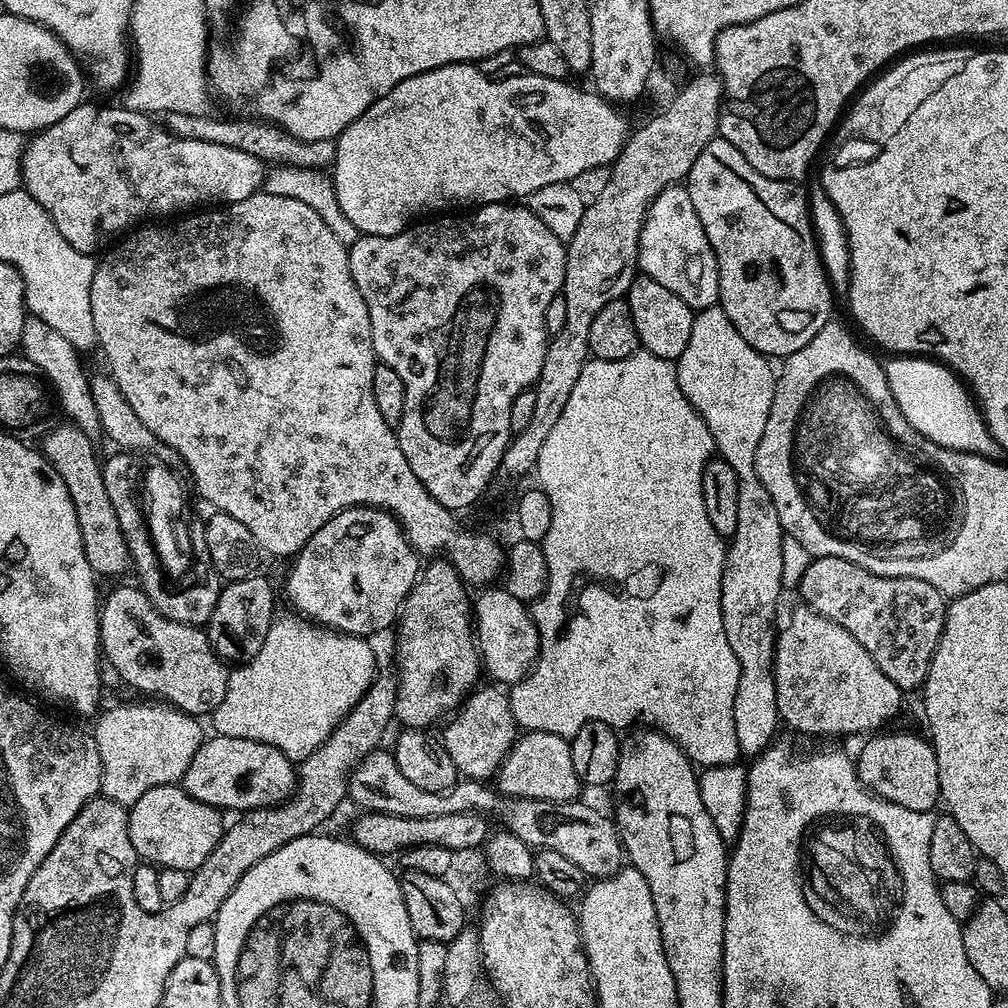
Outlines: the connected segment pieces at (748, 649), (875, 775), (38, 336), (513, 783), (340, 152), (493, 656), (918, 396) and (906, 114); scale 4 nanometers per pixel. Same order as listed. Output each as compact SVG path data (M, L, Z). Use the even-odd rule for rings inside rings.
M718 306L714 308L701 308L693 315L692 325L690 326L690 342L686 342L686 350L682 350L680 359L675 361L676 377L678 378L678 386L682 390L682 394L686 394L690 406L694 406L694 410L706 422L706 426L716 443L716 452L719 459L726 461L734 470L734 474L738 474L738 526L730 538L724 558L724 573L722 574L722 626L726 626L726 638L730 641L730 650L734 650L734 658L738 658L738 666L740 667L738 690L734 690L734 732L738 734L738 744L741 753L745 757L748 756L748 758L759 756L765 748L769 747L777 739L776 727L781 727L782 724L780 711L778 710L776 679L774 678L772 667L776 661L776 637L778 635L776 607L780 604L780 592L783 593L785 591L783 584L782 548L786 533L782 522L778 518L778 509L774 506L774 498L770 498L770 490L766 490L766 486L762 486L762 478L758 478L758 474L756 473L758 442L762 442L762 433L766 430L766 418L770 418L770 406L774 402L774 390L776 389L778 372L775 367L772 369L772 364L773 361L769 357L762 355L758 350L754 350L754 346L750 346L750 342L746 342L746 338L742 338L742 334L738 334L738 330L734 330L734 322L730 322L730 318L726 318L726 314Z
M887 732L865 739L868 741L861 746L860 756L855 757L858 778L868 791L875 792L884 800L915 812L931 813L932 807L941 803L938 758L931 743L912 732Z
M33 316L25 319L19 347L33 367L50 380L62 410L67 415L65 417L84 433L91 436L99 435L100 419L94 405L91 379L82 366L79 349L46 322Z
M529 732L517 735L494 777L494 788L501 796L517 796L531 800L549 800L551 804L567 804L581 794L578 770L574 770L574 754L569 737L553 732Z
M475 63L447 64L438 66L434 70L426 70L422 74L414 74L414 78L406 78L398 82L385 96L375 100L365 112L346 130L341 132L334 141L336 147L336 165L330 168L332 185L338 198L338 206L342 206L342 214L354 222L357 233L366 236L393 236L403 232L423 212L440 214L445 211L447 204L468 204L479 206L482 204L503 204L513 198L527 198L533 196L542 186L547 184L566 184L576 182L583 172L591 168L611 165L616 155L624 149L624 142L630 135L628 120L621 109L610 100L605 100L599 92L584 88L575 88L568 80L542 78L532 72L524 72L520 76L508 76L505 80L491 80L484 72L479 72Z
M488 586L474 600L474 635L480 649L483 671L493 676L500 686L511 686L523 680L540 655L540 635L532 620L529 605L514 598L507 587ZM505 684L505 685L504 685Z
M892 356L883 363L885 385L891 391L895 407L902 410L903 416L927 440L953 449L955 452L970 452L984 456L989 460L1003 461L1006 450L990 434L988 424L983 418L979 405L975 402L971 391L962 380L947 365L939 361L920 356Z
M948 46L945 47L948 49L940 52L920 50L905 55L877 75L851 103L847 114L833 131L833 143L840 145L846 140L857 139L883 144L892 138L906 124L911 114L974 54L973 49L956 47L960 46Z

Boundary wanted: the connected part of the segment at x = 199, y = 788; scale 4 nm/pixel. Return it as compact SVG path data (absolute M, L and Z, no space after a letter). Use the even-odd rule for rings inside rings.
M213 735L211 739L203 741L183 776L182 787L190 794L190 798L208 804L211 808L229 808L230 811L236 812L232 814L243 814L252 811L253 808L273 808L275 804L283 804L292 795L298 779L297 769L293 761L285 758L274 746L229 736Z

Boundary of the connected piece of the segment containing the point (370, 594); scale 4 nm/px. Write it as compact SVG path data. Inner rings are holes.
M347 508L342 510L334 518L330 518L330 522L326 522L326 526L322 526L322 530L318 530L318 534L314 534L314 538L310 538L310 542L306 542L306 546L302 546L302 550L296 553L291 564L292 569L288 572L288 600L296 607L293 609L304 619L311 620L317 626L330 628L333 632L345 632L347 636L365 638L372 638L375 632L384 632L388 627L389 631L397 623L400 609L404 607L404 600L416 585L422 571L421 557L412 551L398 521L389 512L385 512L383 508Z

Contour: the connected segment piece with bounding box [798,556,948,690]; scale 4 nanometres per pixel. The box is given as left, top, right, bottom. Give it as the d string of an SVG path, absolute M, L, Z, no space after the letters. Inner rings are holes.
M817 556L802 575L798 594L807 607L850 630L894 686L901 690L923 689L948 613L946 597L934 590L930 582L879 576L854 562L846 562L846 558Z

